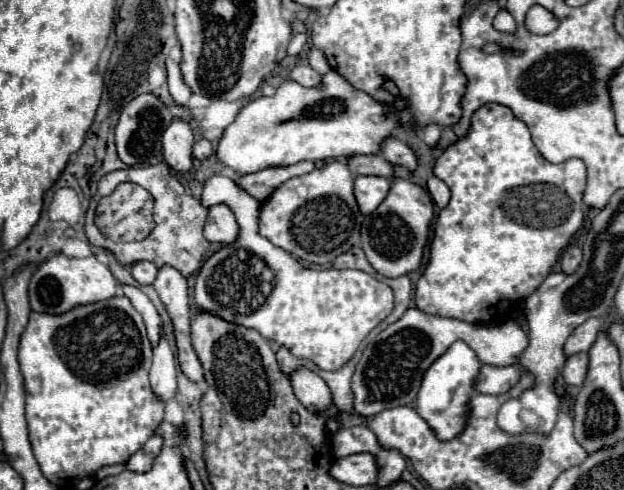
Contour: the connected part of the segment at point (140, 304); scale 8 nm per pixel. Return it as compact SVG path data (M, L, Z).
M122 284L122 292L130 298L132 306L142 314L144 322L146 322L146 328L148 328L148 338L152 340L152 346L156 346L156 338L160 336L160 316L154 308L154 304L150 302L150 298L138 288L138 286L128 286L128 284Z

